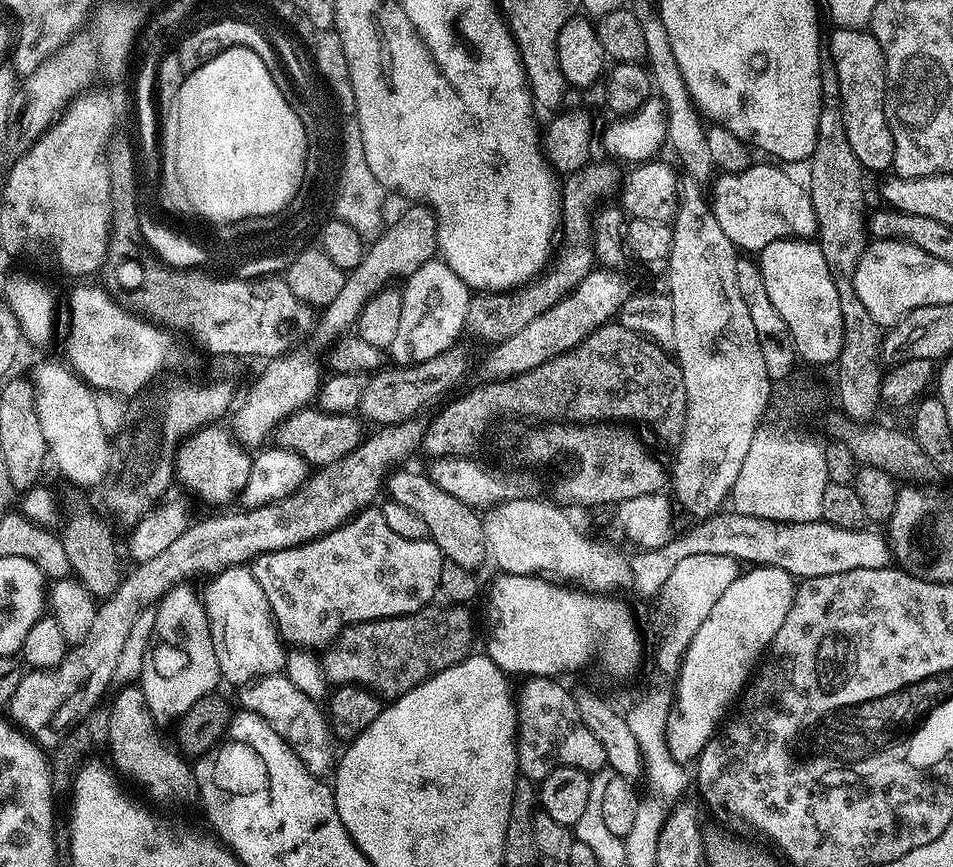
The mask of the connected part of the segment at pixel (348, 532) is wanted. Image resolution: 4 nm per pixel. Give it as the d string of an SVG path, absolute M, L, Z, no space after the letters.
M365 510L347 524L297 548L263 552L250 567L258 586L266 594L272 617L285 641L296 646L327 646L341 628L362 620L385 620L388 616L405 616L419 608L427 608L437 599L438 574L445 559L432 539L402 538L386 526L386 518L378 510Z

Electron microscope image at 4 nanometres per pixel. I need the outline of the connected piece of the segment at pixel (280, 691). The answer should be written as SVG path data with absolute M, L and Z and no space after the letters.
M277 674L274 676L261 676L255 681L254 686L244 686L239 689L240 700L245 709L250 712L257 712L275 732L280 735L284 741L289 744L294 750L296 757L301 760L306 766L306 770L310 774L324 778L333 771L334 756L332 760L332 744L334 745L334 737L329 728L329 723L326 719L322 708L315 703L313 697L307 696L302 690L298 690L298 686L294 686L294 682L288 680L287 675Z

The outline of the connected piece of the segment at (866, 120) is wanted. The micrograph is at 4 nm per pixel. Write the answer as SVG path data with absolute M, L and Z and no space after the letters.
M836 28L832 36L831 55L834 57L838 83L841 87L841 111L843 112L846 136L854 155L864 170L869 173L889 171L894 162L894 138L888 125L886 107L886 77L884 74L884 51L882 46L872 37L871 31L862 28Z

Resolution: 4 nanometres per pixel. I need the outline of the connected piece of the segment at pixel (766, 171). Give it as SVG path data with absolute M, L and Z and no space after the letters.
M756 162L741 172L721 175L714 184L716 190L712 196L710 194L712 212L717 216L723 233L737 249L745 248L748 254L759 254L775 240L817 235L817 218L809 189L794 177L787 176L783 167L772 162L764 163L768 164Z

